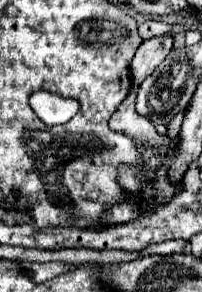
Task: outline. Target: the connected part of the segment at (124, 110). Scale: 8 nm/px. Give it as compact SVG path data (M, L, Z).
M133 86L131 92L127 94L127 98L113 112L113 116L109 120L109 128L115 132L125 132L127 136L131 136L135 140L139 152L145 156L145 162L151 168L157 168L163 162L163 156L153 154L151 150L145 150L145 148L147 146L165 146L167 142L163 142L163 136L155 130L155 124L151 120L147 120L149 116L141 116L135 110L137 90L139 90L139 86Z

